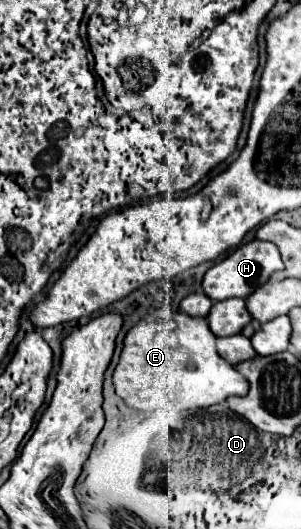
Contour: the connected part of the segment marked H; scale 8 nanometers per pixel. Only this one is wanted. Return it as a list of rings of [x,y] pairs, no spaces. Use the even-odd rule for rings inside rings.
[[[254,239],[250,243],[236,247],[230,255],[226,255],[216,265],[212,265],[202,279],[202,289],[212,301],[222,301],[222,299],[230,299],[230,297],[246,299],[246,295],[250,295],[254,289],[258,289],[262,283],[266,283],[268,277],[280,269],[282,269],[282,259],[280,259],[274,243]]]

